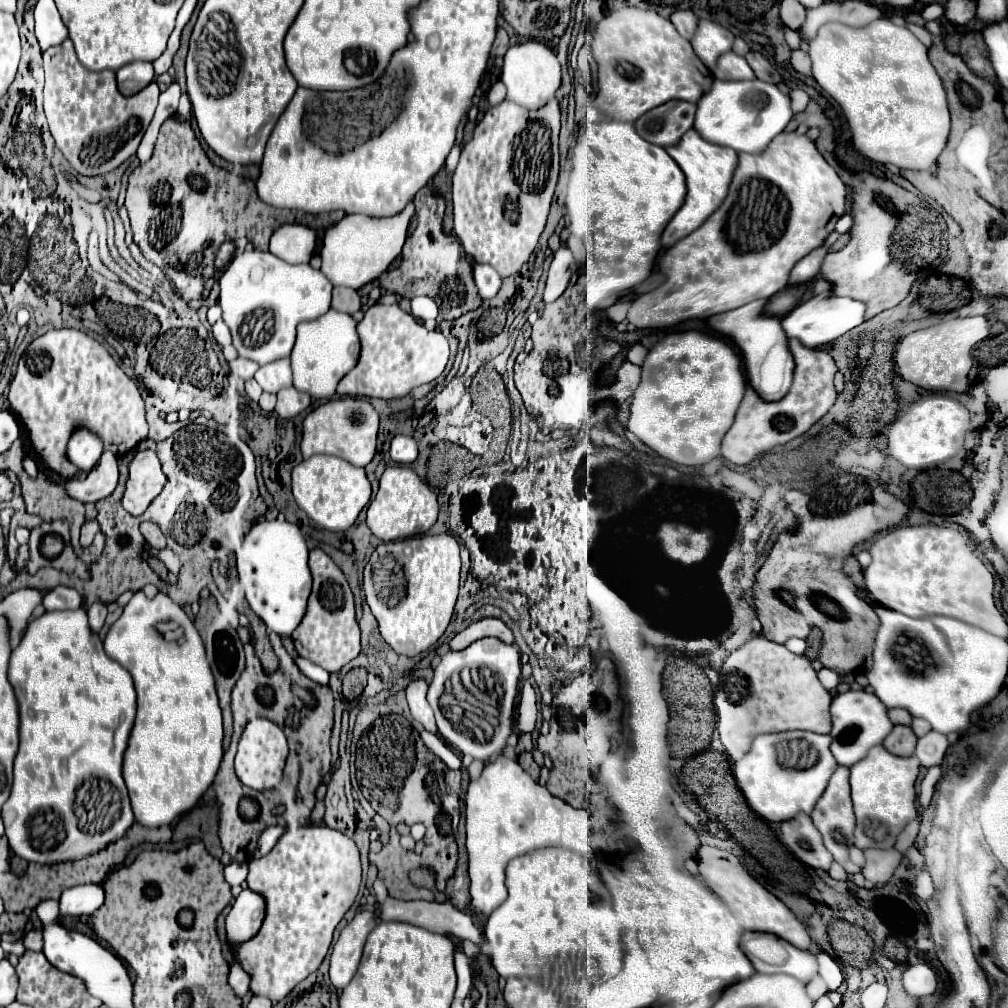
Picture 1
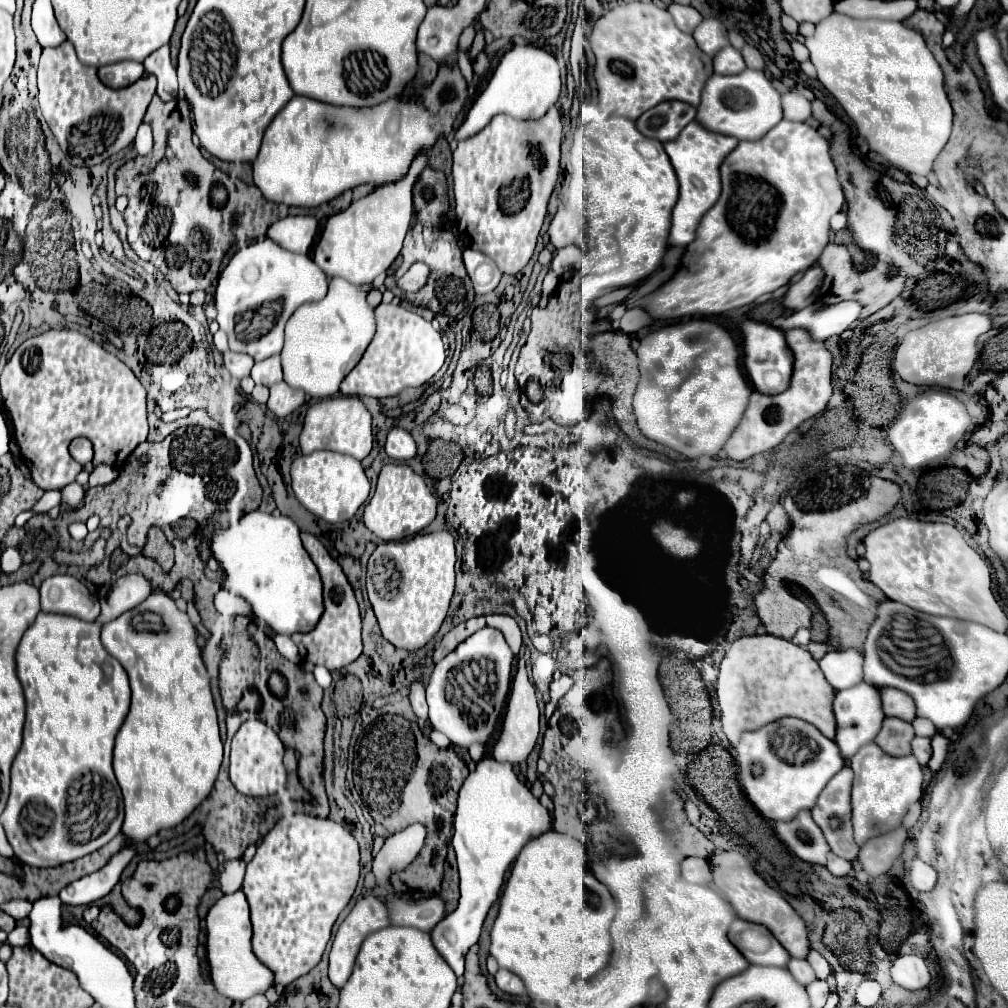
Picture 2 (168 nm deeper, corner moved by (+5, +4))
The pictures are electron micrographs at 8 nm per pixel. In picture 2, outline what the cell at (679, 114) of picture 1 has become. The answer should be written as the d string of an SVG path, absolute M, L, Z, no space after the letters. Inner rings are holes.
M661 102L655 108L647 110L637 120L637 130L661 142L669 142L679 136L679 132L695 118L697 110L685 102Z

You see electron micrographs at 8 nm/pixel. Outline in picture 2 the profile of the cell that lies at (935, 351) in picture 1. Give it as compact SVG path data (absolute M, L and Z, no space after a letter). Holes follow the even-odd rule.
M965 314L965 316L953 316L929 322L917 330L911 330L903 338L903 342L895 348L893 368L909 384L937 386L939 378L939 388L943 388L941 378L949 376L947 378L949 390L961 390L967 374L971 372L971 368L975 366L981 354L977 340L989 330L991 330L991 318L985 314Z

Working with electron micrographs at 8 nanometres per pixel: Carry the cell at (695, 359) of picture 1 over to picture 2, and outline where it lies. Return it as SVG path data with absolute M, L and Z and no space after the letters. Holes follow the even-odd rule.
M693 318L689 322L683 322L683 324L675 324L675 326L665 326L661 330L655 330L651 334L647 334L645 338L639 340L639 346L637 346L637 358L639 358L639 372L641 372L641 380L639 380L639 386L637 386L637 392L633 396L633 412L635 412L635 418L637 418L637 426L639 430L653 442L657 444L663 444L663 446L669 446L677 452L681 452L683 456L687 458L699 458L699 456L717 456L719 450L725 446L725 442L729 440L729 436L733 434L733 430L737 428L737 424L741 422L743 418L743 412L745 412L745 406L749 404L749 394L753 392L751 386L747 384L745 376L741 374L741 368L739 368L739 350L737 350L737 344L735 340L731 338L731 334L717 322L713 320L707 320L707 318Z

